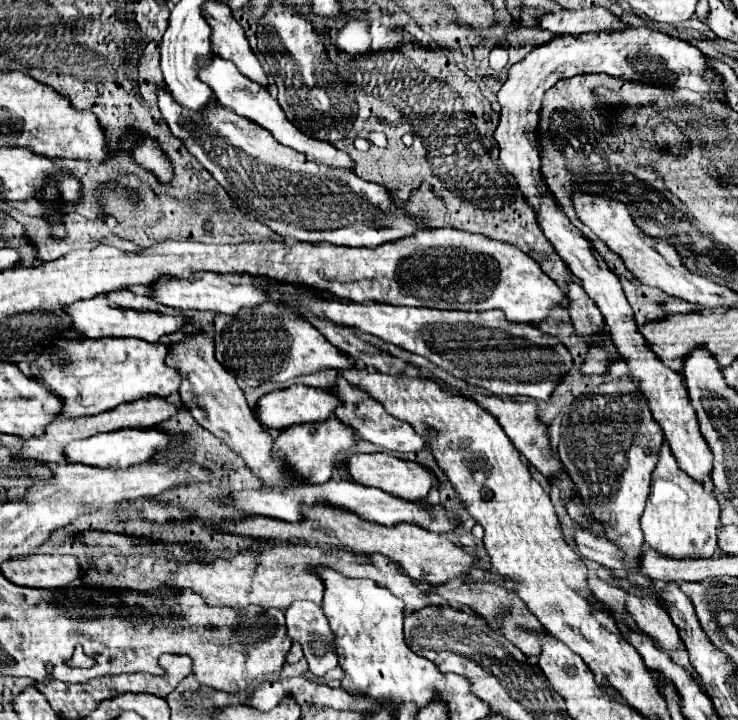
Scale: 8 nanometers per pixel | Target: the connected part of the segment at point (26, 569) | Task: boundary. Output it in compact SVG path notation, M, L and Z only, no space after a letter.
M38 553L22 561L4 561L2 573L8 581L24 587L58 589L84 575L72 555L46 555Z

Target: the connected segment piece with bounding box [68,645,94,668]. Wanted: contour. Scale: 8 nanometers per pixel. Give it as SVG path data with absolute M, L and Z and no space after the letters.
M77 645L68 665L77 668L90 668L94 665L94 661L83 653L81 645Z

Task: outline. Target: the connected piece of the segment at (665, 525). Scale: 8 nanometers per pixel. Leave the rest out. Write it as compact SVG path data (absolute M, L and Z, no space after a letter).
M668 443L660 447L660 459L652 473L650 495L640 523L646 543L662 557L708 559L714 557L718 549L718 529L720 529L718 499L678 467Z

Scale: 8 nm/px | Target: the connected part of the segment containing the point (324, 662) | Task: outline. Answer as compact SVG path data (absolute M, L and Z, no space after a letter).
M296 601L286 609L286 629L292 643L300 643L314 675L324 675L338 665L334 653L334 633L322 607L310 601Z

